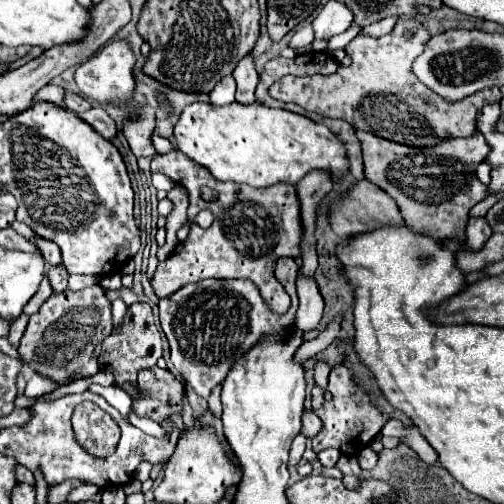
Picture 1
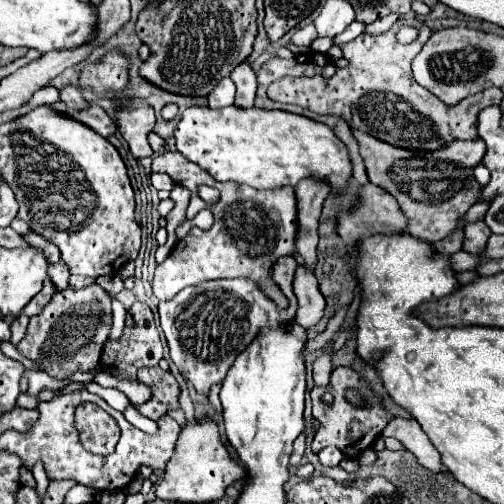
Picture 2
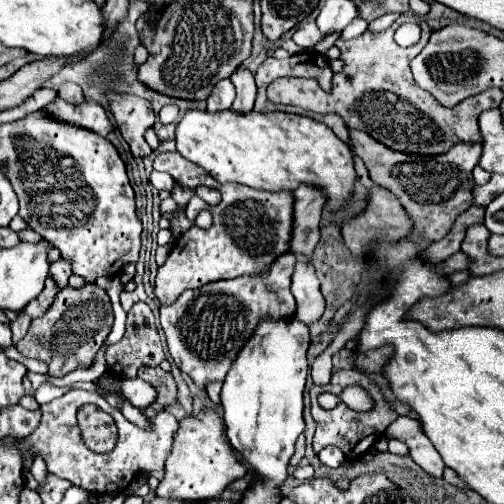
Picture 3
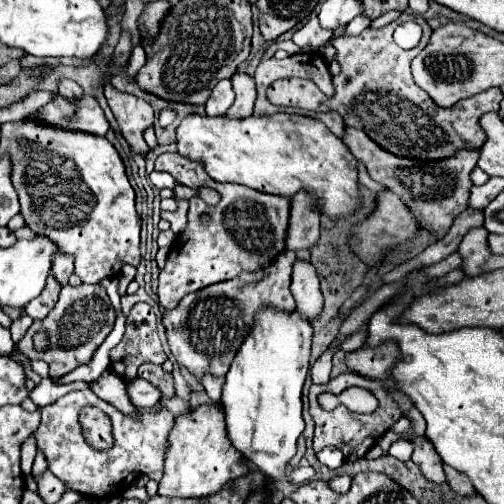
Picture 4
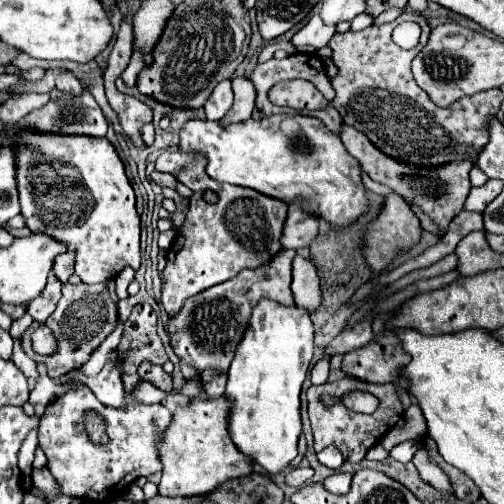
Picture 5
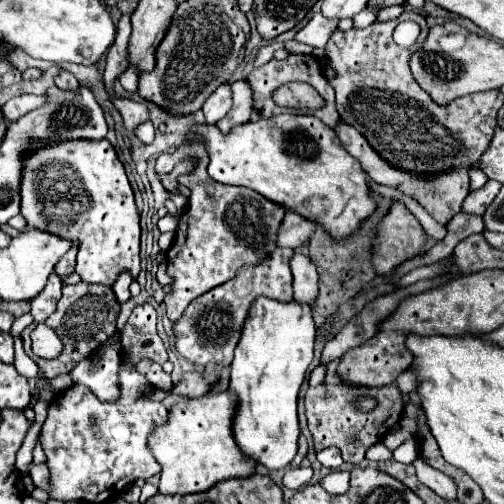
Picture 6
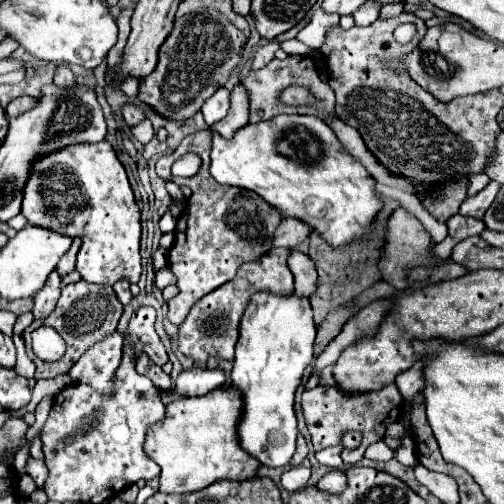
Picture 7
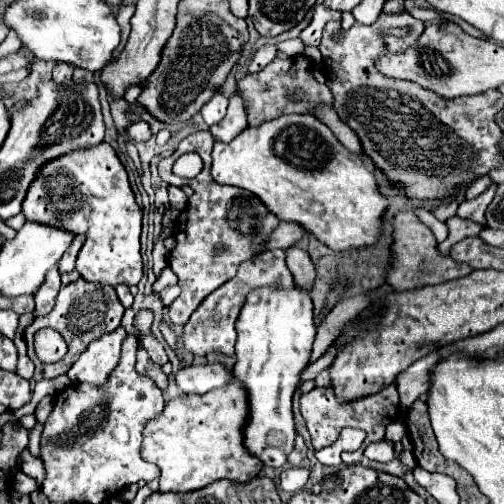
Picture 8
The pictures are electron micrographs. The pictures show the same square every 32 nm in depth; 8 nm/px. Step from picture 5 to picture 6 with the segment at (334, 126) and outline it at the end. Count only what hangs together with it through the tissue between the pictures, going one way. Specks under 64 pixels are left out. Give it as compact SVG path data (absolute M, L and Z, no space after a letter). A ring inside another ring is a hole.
M290 54L286 60L276 60L276 58L274 58L274 60L266 62L264 66L254 68L254 70L246 76L246 80L250 82L252 92L254 92L254 110L252 110L252 120L270 118L270 116L282 114L282 112L288 112L288 114L306 114L306 110L282 108L282 106L278 106L278 104L272 102L272 92L274 92L278 86L282 86L282 84L286 84L286 82L292 82L292 80L302 80L302 82L312 84L320 96L323 99L326 99L326 106L324 106L324 108L320 108L320 110L312 110L312 112L308 112L308 114L320 118L320 120L322 120L326 126L330 126L330 128L334 128L334 126L340 122L340 116L338 116L335 107L335 91L332 86L328 84L328 80L324 78L324 74L322 74L322 66L320 66L318 58L314 58L312 54Z

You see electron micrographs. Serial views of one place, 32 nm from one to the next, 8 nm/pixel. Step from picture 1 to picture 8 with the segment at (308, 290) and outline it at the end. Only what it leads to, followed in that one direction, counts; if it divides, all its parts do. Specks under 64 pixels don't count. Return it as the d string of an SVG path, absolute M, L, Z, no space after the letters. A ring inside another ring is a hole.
M292 246L286 250L286 264L294 276L296 288L310 292L314 286L314 278L316 278L316 270L314 270L310 256L304 250Z

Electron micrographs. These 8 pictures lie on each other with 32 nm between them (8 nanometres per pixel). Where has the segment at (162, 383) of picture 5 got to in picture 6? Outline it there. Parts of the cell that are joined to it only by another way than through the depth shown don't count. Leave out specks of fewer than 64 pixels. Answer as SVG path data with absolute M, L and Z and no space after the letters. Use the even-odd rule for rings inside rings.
M142 360L142 362L136 366L136 370L138 370L152 386L156 386L156 388L160 388L160 390L166 390L166 392L172 390L170 374L166 374L166 372L162 370L162 366L152 364L150 360Z

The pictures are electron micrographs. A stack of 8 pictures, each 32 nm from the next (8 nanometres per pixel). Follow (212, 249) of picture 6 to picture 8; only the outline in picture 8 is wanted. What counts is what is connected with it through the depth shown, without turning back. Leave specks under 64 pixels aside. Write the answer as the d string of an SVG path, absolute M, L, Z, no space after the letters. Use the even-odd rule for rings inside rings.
M208 130L194 132L182 140L182 146L178 146L172 156L160 158L158 162L158 174L162 180L170 184L188 184L194 190L194 194L190 196L190 202L186 204L186 208L180 212L176 220L176 226L174 226L176 248L168 256L170 268L178 276L178 286L182 288L180 296L170 304L168 316L172 324L180 324L180 326L186 324L192 308L196 308L196 304L200 304L204 296L208 296L224 282L236 276L238 264L242 264L244 260L252 260L266 250L266 242L270 234L280 224L280 218L272 214L258 196L248 194L234 186L220 186L216 184L216 180L212 180L210 176L212 144L214 144L214 138ZM186 152L198 152L200 158L204 160L202 172L190 180L172 174L172 164ZM220 244L224 246L224 250L216 248Z

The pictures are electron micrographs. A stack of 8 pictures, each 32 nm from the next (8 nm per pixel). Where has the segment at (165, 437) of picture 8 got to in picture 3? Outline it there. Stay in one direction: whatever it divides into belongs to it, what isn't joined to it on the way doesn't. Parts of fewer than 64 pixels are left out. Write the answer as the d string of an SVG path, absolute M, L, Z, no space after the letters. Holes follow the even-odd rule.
M204 410L198 416L184 418L174 438L172 454L166 460L166 474L156 488L156 496L170 500L212 500L218 498L224 488L242 478L246 466L236 462L230 444L222 436L222 420L216 412Z

